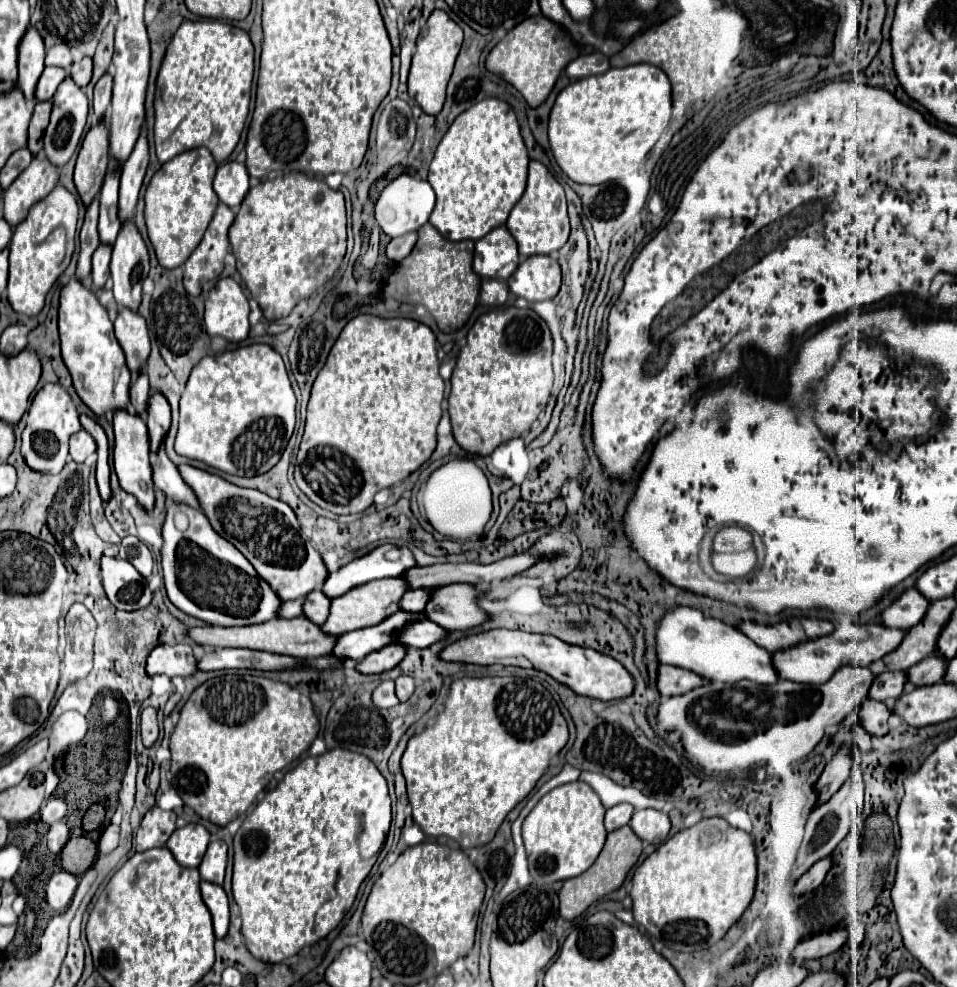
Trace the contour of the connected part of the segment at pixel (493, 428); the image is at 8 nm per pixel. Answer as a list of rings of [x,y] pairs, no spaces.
[[[505,306],[493,312],[481,314],[467,334],[467,344],[461,348],[457,356],[457,364],[451,376],[451,394],[449,402],[449,416],[453,424],[455,442],[469,454],[489,456],[499,444],[505,440],[517,438],[531,428],[537,420],[539,412],[549,402],[551,384],[553,384],[553,370],[551,370],[551,352],[553,352],[553,338],[551,332],[533,310],[529,308],[515,308]]]

